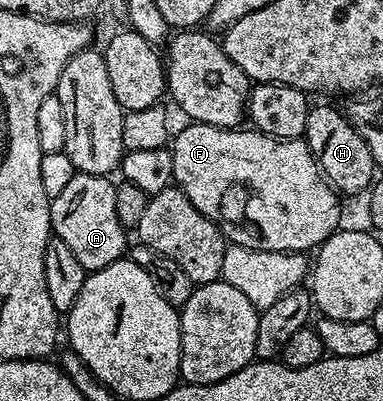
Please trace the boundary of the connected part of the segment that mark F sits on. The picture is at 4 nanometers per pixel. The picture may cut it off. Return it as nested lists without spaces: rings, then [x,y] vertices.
[[[193,121],[185,124],[187,127],[182,132],[175,134],[172,139],[170,152],[172,153],[172,173],[174,174],[174,183],[192,201],[204,217],[208,217],[222,230],[222,236],[226,238],[227,244],[235,247],[247,247],[248,249],[260,249],[261,251],[296,251],[299,253],[310,253],[322,246],[325,239],[339,230],[340,223],[338,218],[342,215],[342,207],[338,204],[340,195],[332,186],[329,179],[323,175],[322,170],[318,167],[318,162],[314,160],[314,155],[310,151],[305,138],[300,139],[277,139],[271,135],[266,135],[263,131],[253,129],[231,129],[228,127],[213,127]]]

